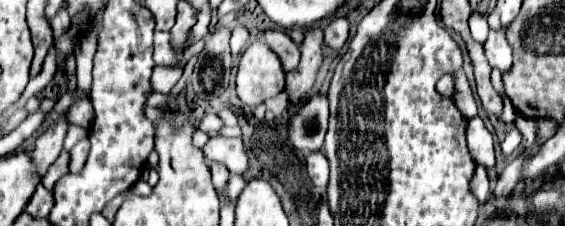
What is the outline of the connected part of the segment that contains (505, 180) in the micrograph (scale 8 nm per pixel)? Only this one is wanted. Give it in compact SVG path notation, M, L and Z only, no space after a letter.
M527 148L527 152L521 156L521 158L517 158L517 160L513 160L507 168L505 168L505 172L499 176L499 180L497 180L497 186L495 186L495 192L493 192L493 196L507 196L511 190L513 190L513 184L521 178L521 166L523 166L523 162L525 162L525 158L527 156L531 156L533 154L533 148Z

